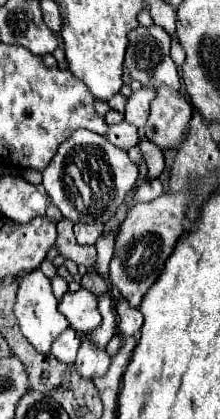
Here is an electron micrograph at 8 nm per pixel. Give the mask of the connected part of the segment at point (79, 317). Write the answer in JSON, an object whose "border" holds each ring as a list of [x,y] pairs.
{"border":[[[80,288],[78,292],[66,292],[58,302],[60,312],[66,316],[68,324],[78,332],[92,332],[100,326],[100,312],[98,312],[98,298]]]}

